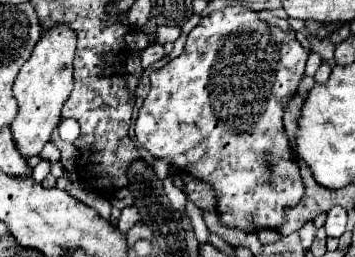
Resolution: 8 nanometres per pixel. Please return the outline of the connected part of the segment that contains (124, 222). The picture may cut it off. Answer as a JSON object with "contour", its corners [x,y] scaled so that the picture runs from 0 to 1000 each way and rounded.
{"contour":[[[369,798],[369,805],[352,805],[352,813],[341,821],[341,844],[335,844],[335,875],[330,875],[330,891],[335,891],[341,907],[358,907],[363,883],[380,875],[386,860],[392,860],[392,837],[380,829],[380,805],[375,805],[375,798]]]}

